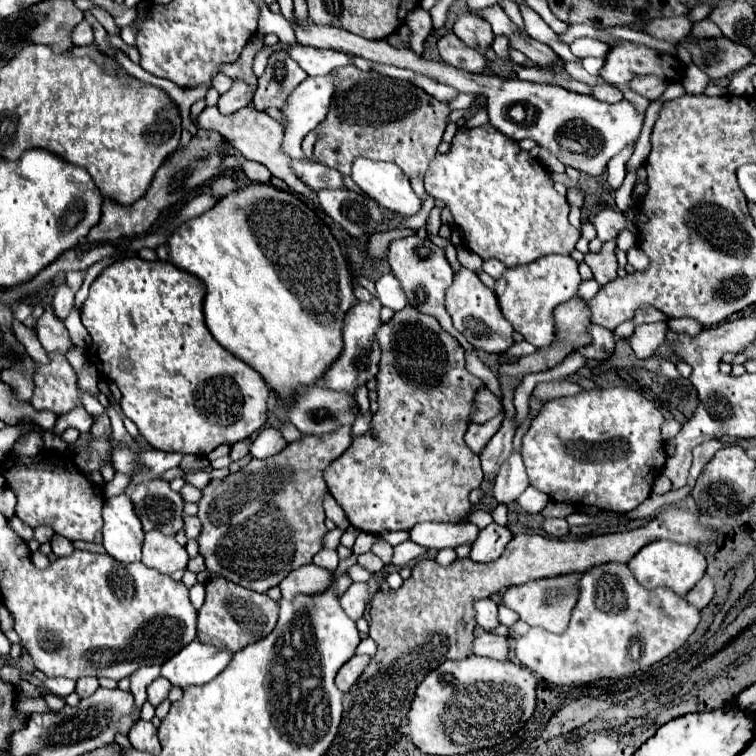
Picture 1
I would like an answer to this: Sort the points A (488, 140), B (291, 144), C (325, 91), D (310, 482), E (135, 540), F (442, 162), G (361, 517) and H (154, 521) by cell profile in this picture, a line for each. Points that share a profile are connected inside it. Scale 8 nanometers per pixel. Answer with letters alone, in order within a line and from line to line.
A F
B C
D
E
G
H

